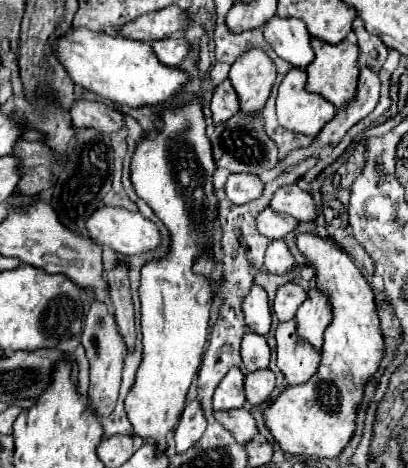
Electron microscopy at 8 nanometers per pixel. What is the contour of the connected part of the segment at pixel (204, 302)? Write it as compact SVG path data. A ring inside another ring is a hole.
M194 96L184 102L184 108L168 108L160 112L162 126L156 130L156 138L150 140L144 136L134 150L130 164L130 180L136 194L154 210L160 222L168 228L170 250L164 258L146 262L140 270L140 330L142 330L142 362L136 370L136 382L132 384L128 398L124 400L126 416L132 424L136 436L146 442L152 442L166 450L166 436L176 430L176 424L184 412L186 396L192 380L198 376L198 366L206 348L208 328L210 328L210 310L214 302L212 280L204 274L192 270L194 262L206 252L214 252L220 246L220 226L216 222L218 200L214 194L214 158L210 150L210 140L206 138L206 118L202 112L202 96Z

